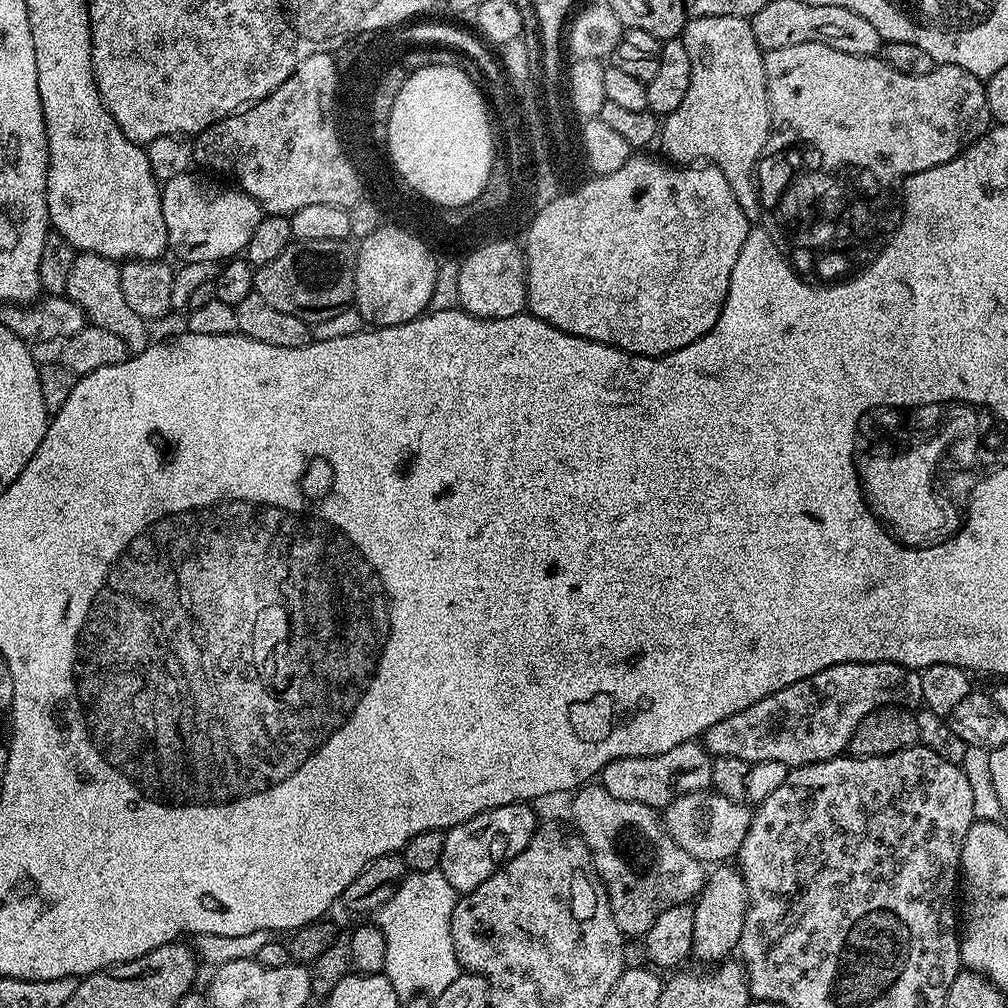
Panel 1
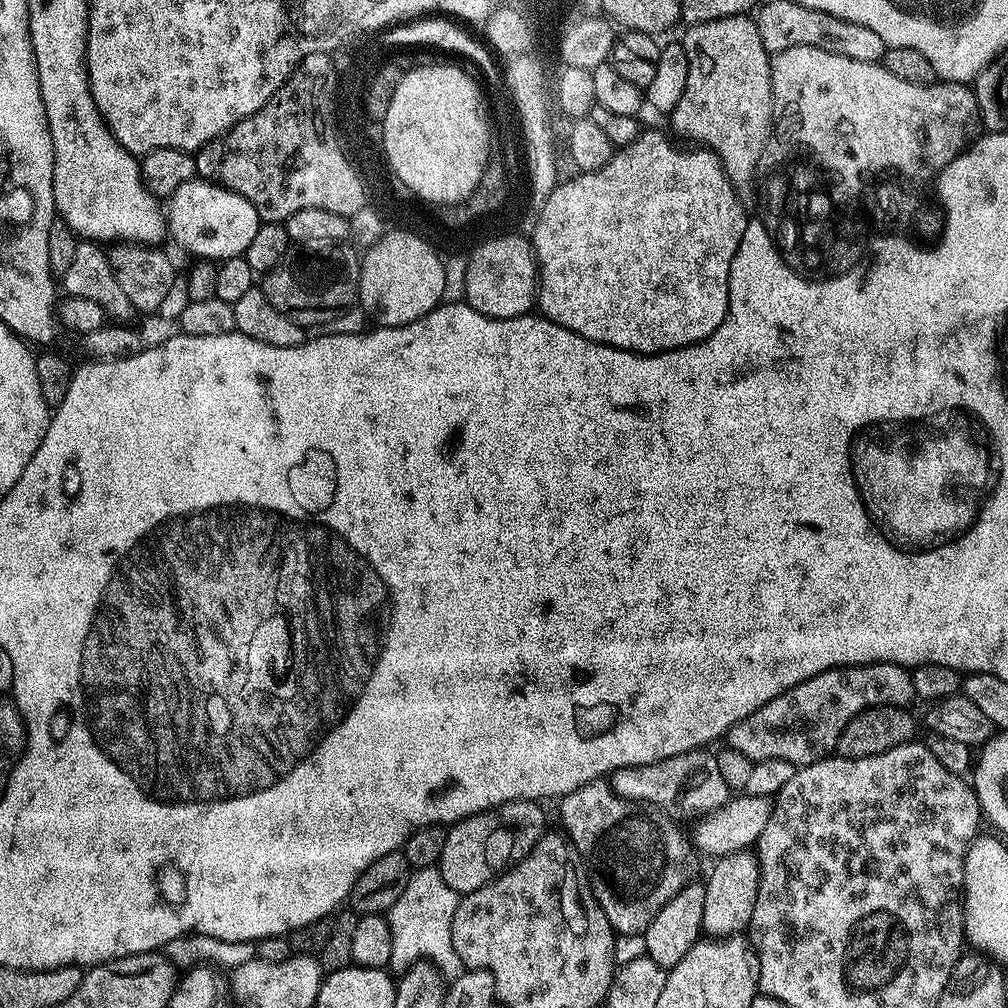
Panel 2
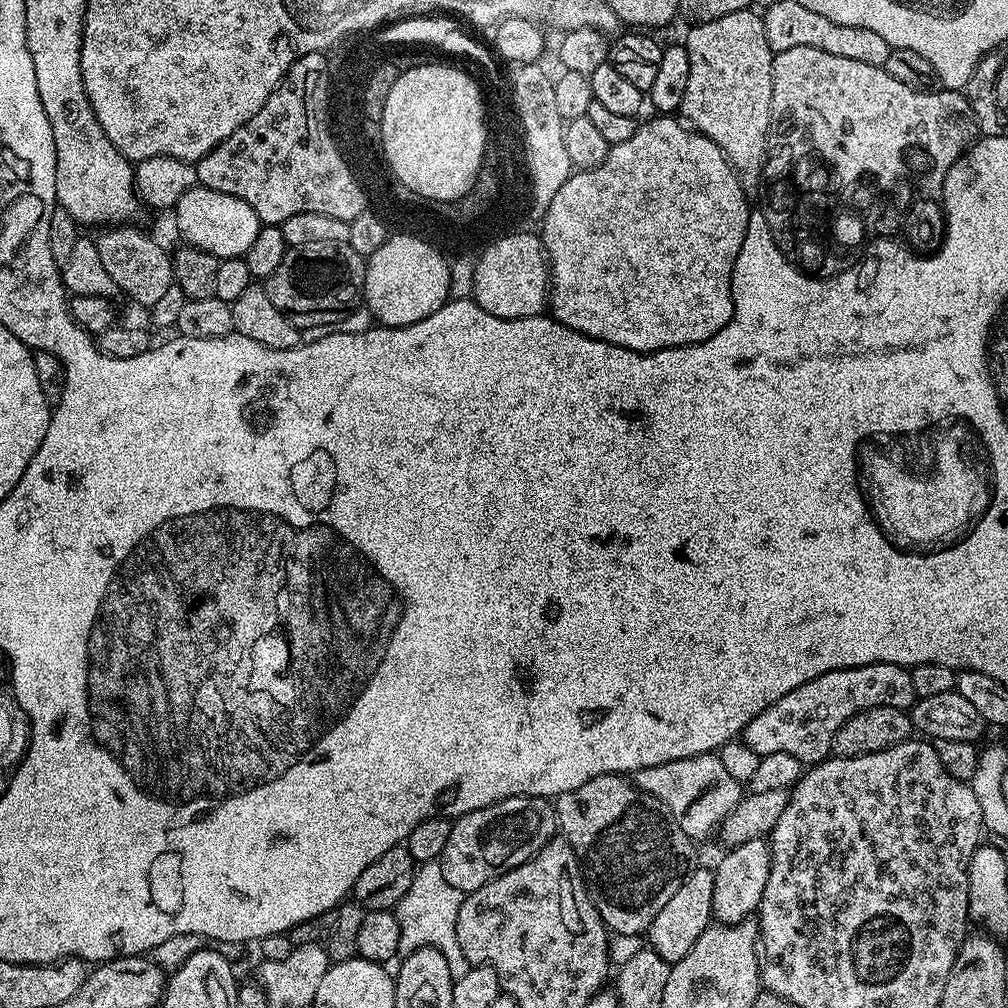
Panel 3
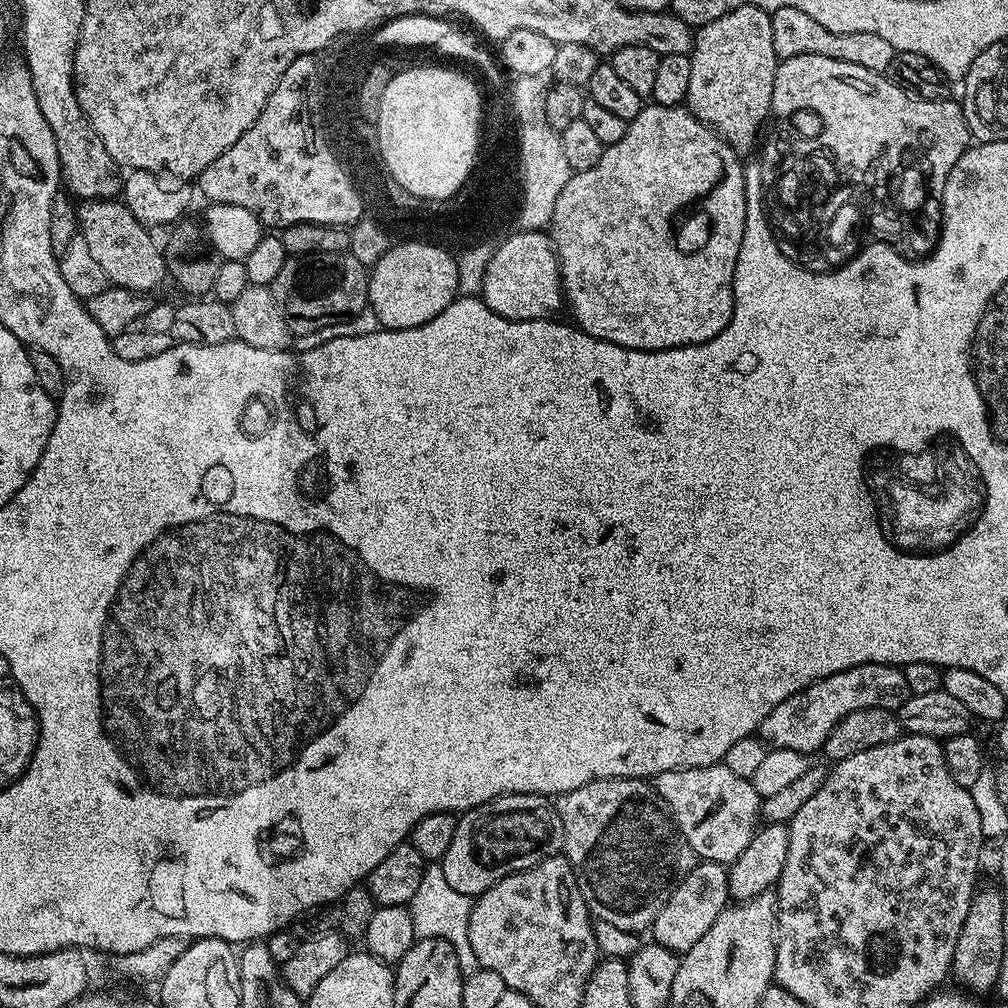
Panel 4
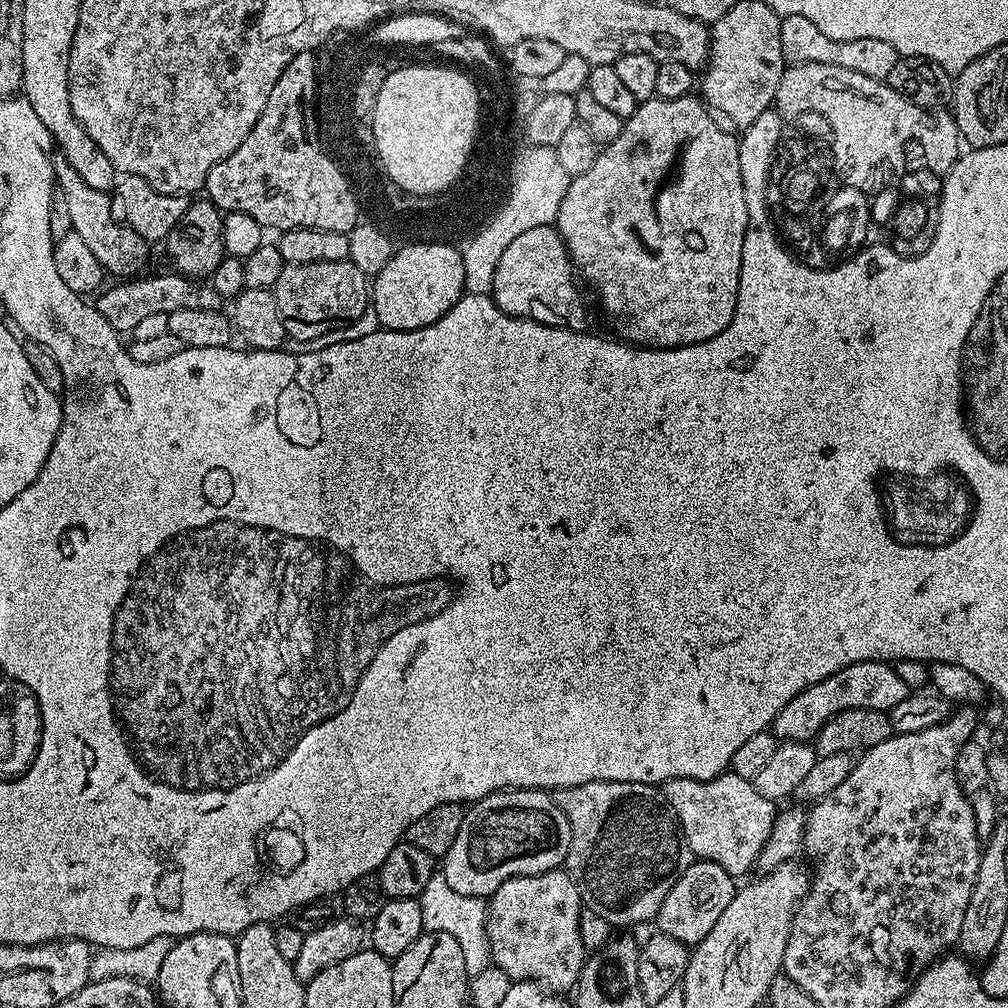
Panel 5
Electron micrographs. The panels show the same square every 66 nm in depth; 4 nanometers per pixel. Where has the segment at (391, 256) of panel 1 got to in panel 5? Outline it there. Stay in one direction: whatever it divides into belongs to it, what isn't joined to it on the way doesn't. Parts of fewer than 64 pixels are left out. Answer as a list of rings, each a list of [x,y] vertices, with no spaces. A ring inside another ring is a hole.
[[[455,243],[405,245],[393,251],[390,262],[382,266],[370,284],[370,306],[378,314],[380,328],[394,332],[409,332],[438,322],[465,295],[464,253],[455,248]]]

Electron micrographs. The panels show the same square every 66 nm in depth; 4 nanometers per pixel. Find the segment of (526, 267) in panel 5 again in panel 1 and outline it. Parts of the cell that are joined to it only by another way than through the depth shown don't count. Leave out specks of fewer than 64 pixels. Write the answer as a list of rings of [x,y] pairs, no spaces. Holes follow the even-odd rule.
[[[489,239],[479,247],[471,249],[468,257],[460,260],[458,274],[459,307],[471,316],[483,320],[497,320],[519,316],[528,302],[528,273],[526,252],[515,244],[515,239]]]

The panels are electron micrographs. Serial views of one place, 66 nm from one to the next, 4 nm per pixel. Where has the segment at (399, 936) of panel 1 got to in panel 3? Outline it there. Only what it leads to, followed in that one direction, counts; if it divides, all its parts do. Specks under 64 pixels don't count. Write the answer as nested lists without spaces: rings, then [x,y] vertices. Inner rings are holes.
[[[438,862],[421,864],[416,869],[414,882],[410,882],[410,890],[406,890],[406,898],[402,898],[402,902],[397,904],[394,909],[400,923],[400,952],[407,954],[416,952],[420,948],[438,950],[440,957],[450,966],[453,981],[465,976],[470,967],[467,958],[462,954],[462,946],[458,946],[458,930],[456,929],[458,910],[462,906],[464,897],[465,893],[450,886],[450,882],[446,882],[446,874],[442,874],[442,866]]]

